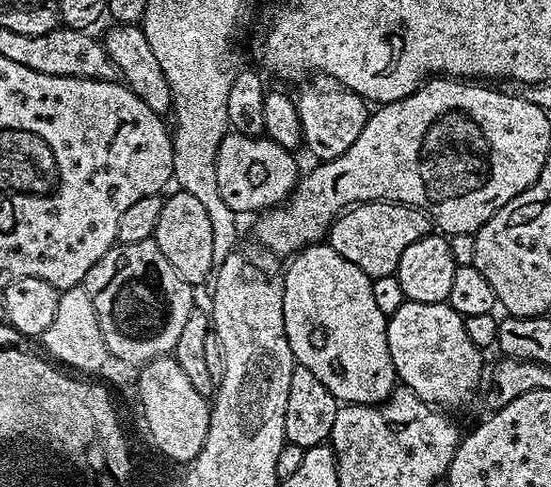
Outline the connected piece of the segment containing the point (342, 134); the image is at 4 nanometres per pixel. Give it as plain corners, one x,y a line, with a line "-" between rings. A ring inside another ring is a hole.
341,85
326,86
330,87
324,88
323,91
318,87
310,87
296,99
305,150
310,150
318,161
335,159
348,153
348,149
352,149
356,142
356,137
364,133
364,125
372,114
367,100
356,93
347,91

